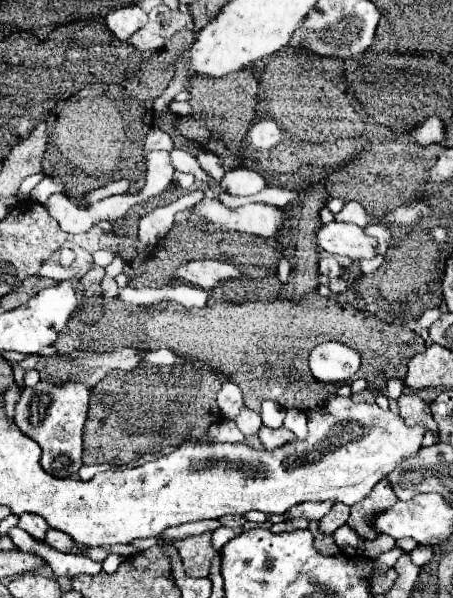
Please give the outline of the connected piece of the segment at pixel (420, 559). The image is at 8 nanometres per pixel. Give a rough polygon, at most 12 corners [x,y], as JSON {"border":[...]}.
{"border":[[415,547],[411,555],[415,565],[423,567],[433,559],[433,549]]}

